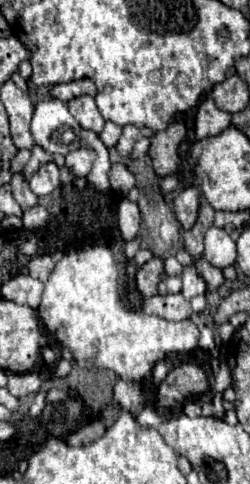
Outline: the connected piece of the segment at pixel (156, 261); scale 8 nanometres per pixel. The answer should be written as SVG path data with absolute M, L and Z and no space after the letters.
M152 258L144 268L138 270L136 274L136 284L142 296L154 296L158 292L158 282L164 278L164 260L162 258Z

